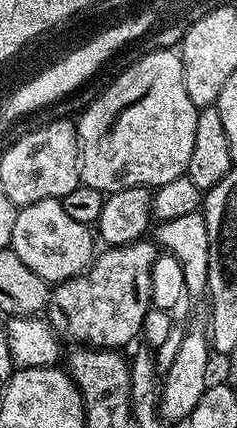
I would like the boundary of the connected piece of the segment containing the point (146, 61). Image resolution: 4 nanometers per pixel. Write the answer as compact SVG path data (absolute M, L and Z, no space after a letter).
M175 50L152 51L144 55L128 75L120 75L104 91L104 99L96 107L88 107L76 123L76 137L80 140L80 181L101 193L109 193L132 186L157 189L183 176L188 170L190 152L194 149L194 125L198 108L190 101L182 77L182 61Z

